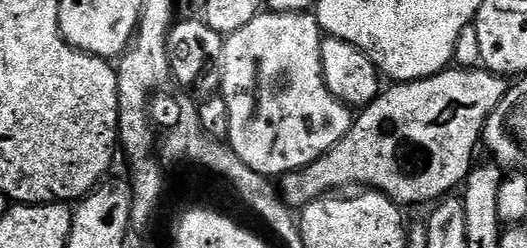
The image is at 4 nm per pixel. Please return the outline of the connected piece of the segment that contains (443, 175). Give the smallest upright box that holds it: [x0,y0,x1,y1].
[281,69,508,209]

